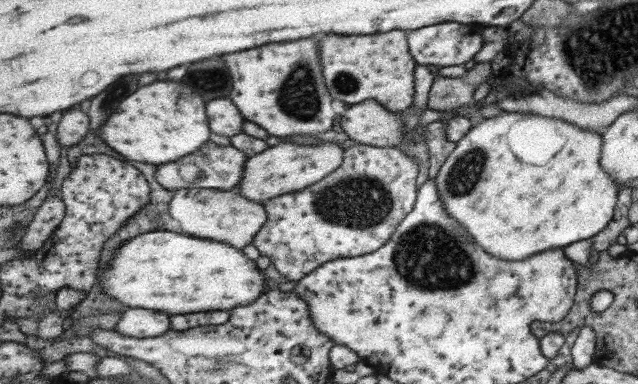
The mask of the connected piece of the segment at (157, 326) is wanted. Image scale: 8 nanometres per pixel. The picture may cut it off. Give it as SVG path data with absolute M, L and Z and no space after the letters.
M132 308L123 314L114 329L126 336L136 338L158 337L173 330L171 316L156 310Z

